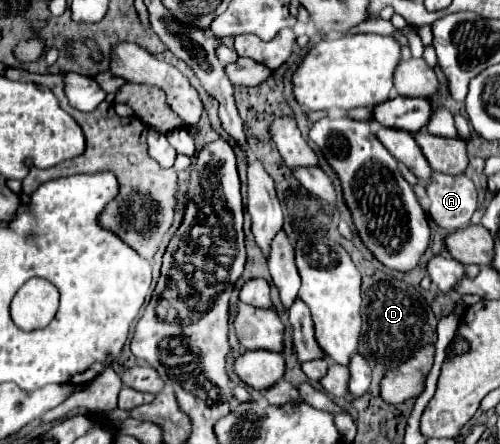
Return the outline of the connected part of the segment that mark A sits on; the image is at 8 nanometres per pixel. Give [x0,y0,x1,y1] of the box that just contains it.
[425,172,477,232]

